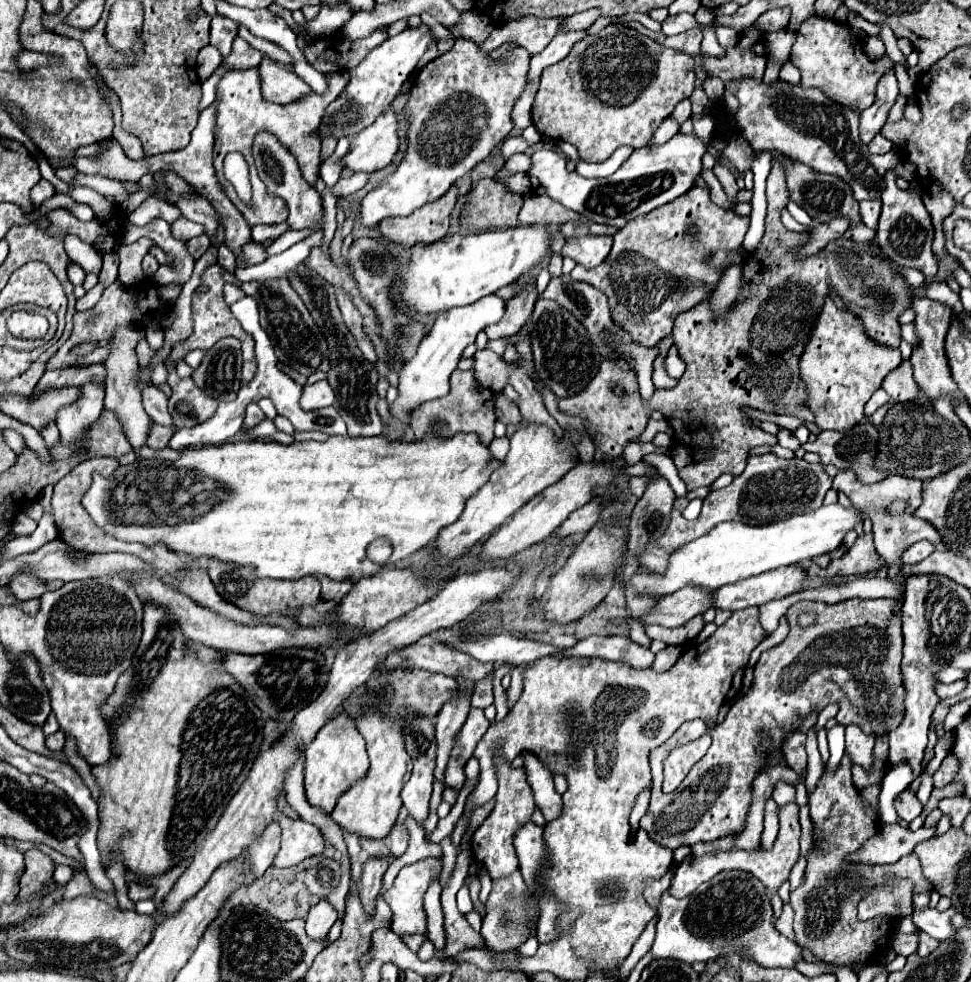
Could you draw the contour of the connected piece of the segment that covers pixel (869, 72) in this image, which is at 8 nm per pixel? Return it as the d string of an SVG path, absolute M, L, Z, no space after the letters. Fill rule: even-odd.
M817 15L809 17L797 29L797 39L791 49L791 63L801 71L803 87L817 87L825 95L829 95L829 99L857 111L863 111L873 105L875 87L881 77L881 71L893 65L887 55L885 61L867 59L867 55L863 53L863 45L851 39L839 21L831 21Z

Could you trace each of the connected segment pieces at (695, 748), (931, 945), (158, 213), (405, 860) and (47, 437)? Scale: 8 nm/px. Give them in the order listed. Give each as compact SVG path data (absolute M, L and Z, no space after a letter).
M704 735L693 743L687 743L671 751L671 755L665 759L663 793L671 793L679 787L679 783L687 777L689 769L706 754L710 745L710 735Z
M917 931L917 935L919 935L919 947L917 947L917 953L919 953L921 957L925 957L925 955L929 955L929 951L935 951L935 949L937 949L937 939L925 935L923 931Z
M147 197L128 218L133 224L144 226L144 224L148 223L148 220L154 218L162 218L168 223L173 223L179 217L181 217L181 211L175 205L171 205L171 203L167 203L163 199Z
M407 817L405 823L407 823L407 831L409 831L409 847L407 847L407 851L405 851L399 859L395 859L395 861L389 865L389 869L387 869L385 877L383 877L383 891L387 891L387 889L393 885L393 879L397 877L397 873L399 873L405 865L409 865L409 863L413 863L413 861L417 861L417 859L441 857L441 855L443 855L439 843L429 843L429 841L425 841L423 827L421 827L419 823L415 823L411 817Z
M55 422L49 424L42 430L41 433L46 446L51 447L53 446L60 438L59 430Z

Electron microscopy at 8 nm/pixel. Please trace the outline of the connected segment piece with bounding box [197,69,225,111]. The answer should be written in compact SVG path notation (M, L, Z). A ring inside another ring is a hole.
M223 69L221 71L215 71L207 81L203 81L203 95L201 95L201 101L197 105L199 111L203 111L205 107L209 107L213 101L215 101L215 85L219 83L219 79L223 77Z

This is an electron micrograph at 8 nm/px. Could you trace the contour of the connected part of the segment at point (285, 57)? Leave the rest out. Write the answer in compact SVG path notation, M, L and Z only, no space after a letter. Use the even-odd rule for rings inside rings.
M239 27L239 35L251 45L260 51L262 51L266 56L271 59L280 62L283 65L293 66L295 61L291 57L291 55L285 51L282 47L275 45L275 43L271 43L265 39L261 39L260 37L255 37L255 35L251 35L245 27Z

